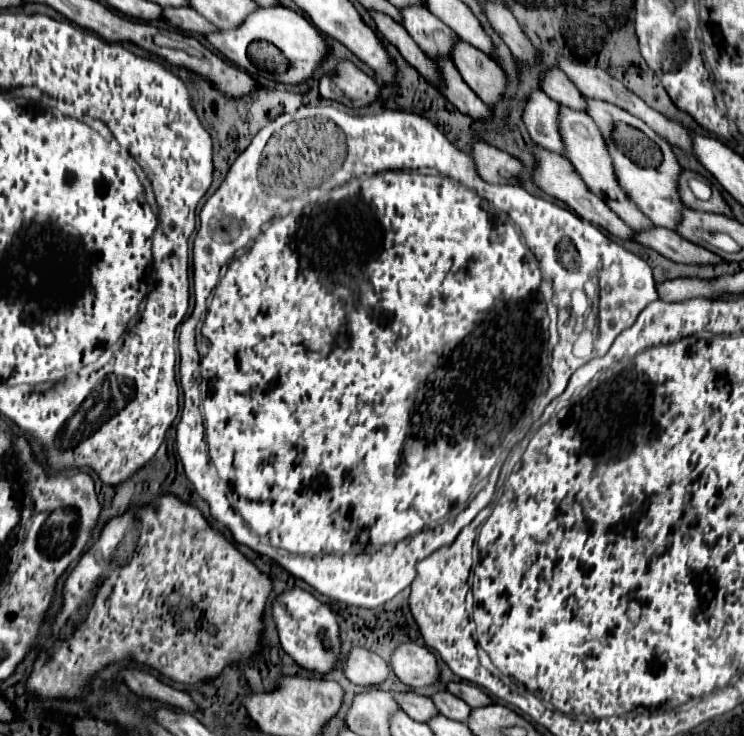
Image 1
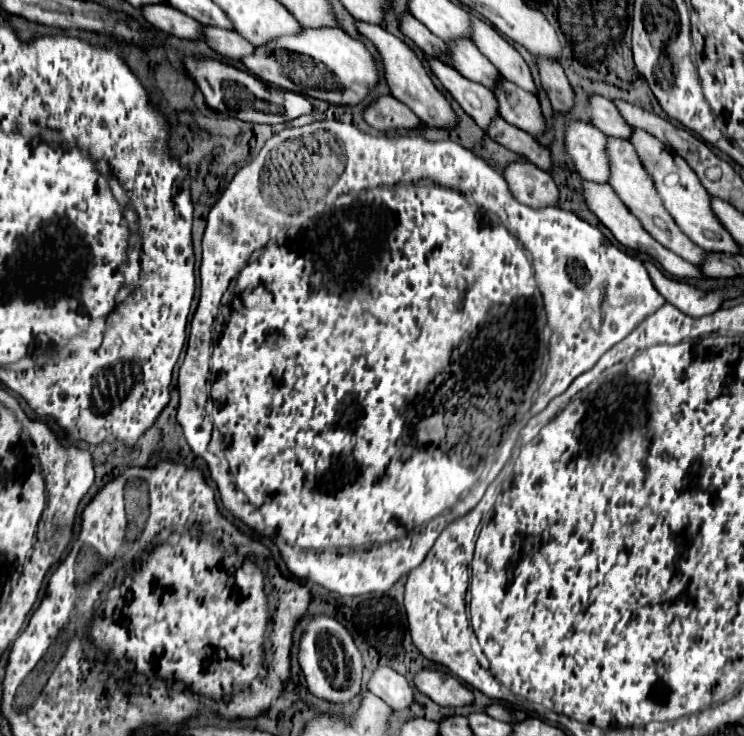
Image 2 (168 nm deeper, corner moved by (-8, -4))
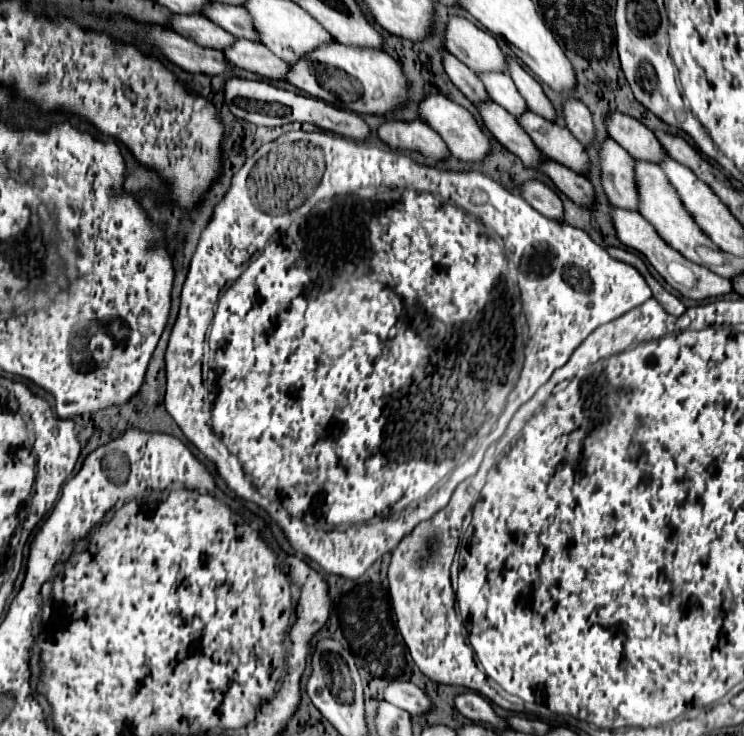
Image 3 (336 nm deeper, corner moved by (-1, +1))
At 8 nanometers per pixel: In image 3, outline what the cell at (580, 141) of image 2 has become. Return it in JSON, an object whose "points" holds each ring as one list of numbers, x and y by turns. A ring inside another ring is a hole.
{"points":[[611,138,599,144,601,186,613,206,637,210,637,190,633,180,633,158]]}

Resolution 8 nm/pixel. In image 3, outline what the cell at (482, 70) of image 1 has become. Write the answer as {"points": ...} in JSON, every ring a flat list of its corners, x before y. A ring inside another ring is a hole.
{"points":[[529,108,521,116,517,116,517,122,531,136,541,154,545,154,551,160,559,160,559,164,565,164,567,168,583,174,583,170,589,164,589,158,581,142,567,128,545,120]]}

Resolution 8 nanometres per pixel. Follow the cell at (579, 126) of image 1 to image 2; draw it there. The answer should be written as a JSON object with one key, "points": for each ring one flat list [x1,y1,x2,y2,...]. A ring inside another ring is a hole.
{"points":[[608,137,608,151,610,151,610,185,612,189,618,193,618,197,622,199,622,203,640,219,640,223,644,225,644,229,658,241,662,243,666,249,674,251,676,255,680,255,682,259,690,261,692,265,700,265,706,259,706,251,702,247,698,247,696,243,692,243,676,225,676,221,672,219,672,215,666,211,652,177,648,175,646,167,640,163,640,157,636,155,636,149,630,141,624,139,616,139,616,137]]}

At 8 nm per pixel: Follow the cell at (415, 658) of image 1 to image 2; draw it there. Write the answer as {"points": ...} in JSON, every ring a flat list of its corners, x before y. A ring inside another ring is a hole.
{"points":[[424,669,416,675,414,683,418,691,428,695,434,703,442,707,466,707,474,703,472,691,450,673]]}

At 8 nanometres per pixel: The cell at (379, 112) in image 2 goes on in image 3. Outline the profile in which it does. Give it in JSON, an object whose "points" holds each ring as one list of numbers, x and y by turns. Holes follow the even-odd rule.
{"points":[[383,120,377,134,395,150,419,150,425,158,443,158,449,154,441,136,421,120]]}

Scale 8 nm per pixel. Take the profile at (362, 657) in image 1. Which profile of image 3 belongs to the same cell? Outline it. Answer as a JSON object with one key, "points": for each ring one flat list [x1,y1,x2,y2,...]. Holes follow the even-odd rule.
{"points":[[391,680,383,688,383,698,395,704,397,708,407,710,411,716,419,716,431,708,431,700,427,698,427,694,413,682,405,680]]}

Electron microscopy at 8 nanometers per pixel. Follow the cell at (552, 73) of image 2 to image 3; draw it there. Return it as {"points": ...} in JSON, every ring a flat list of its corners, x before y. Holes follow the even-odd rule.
{"points":[[569,96,563,102,563,116,565,116,565,124,569,128,569,132,581,142,581,144,589,144,593,140,593,120,589,114,589,108,579,100]]}

